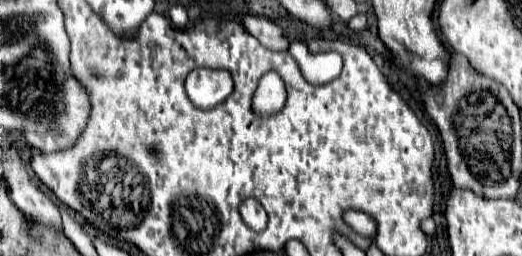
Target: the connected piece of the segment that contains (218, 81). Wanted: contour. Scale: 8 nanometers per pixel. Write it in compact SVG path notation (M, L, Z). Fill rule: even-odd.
M195 69L187 76L185 89L197 107L211 109L233 93L233 79L225 69Z

